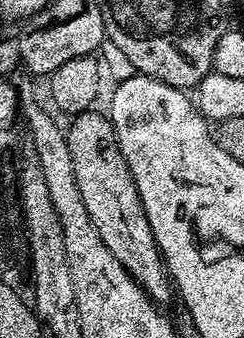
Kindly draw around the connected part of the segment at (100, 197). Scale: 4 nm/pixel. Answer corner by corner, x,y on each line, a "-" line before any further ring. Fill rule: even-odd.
88,109
72,116
70,123
73,124
67,127
79,197
83,197
83,205
87,209
87,217
91,217
91,225
95,225
95,233
99,233
103,245
115,253
119,265
131,273
149,299
158,305
166,305
175,299
173,281
169,278
165,260
161,258
161,251
151,233
151,225
147,221
139,189
131,177
131,169
119,149
113,123
108,114
101,112
100,115
95,110

